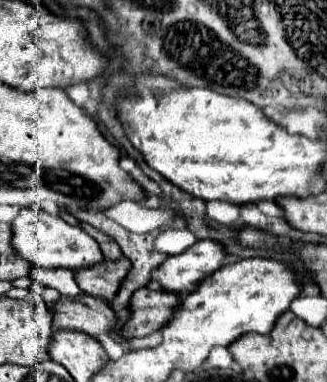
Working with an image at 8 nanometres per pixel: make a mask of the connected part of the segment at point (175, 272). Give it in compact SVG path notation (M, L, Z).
M198 240L194 246L184 250L182 254L170 256L160 268L152 272L152 280L164 292L192 292L200 280L208 278L222 266L224 250L218 242L212 240Z

